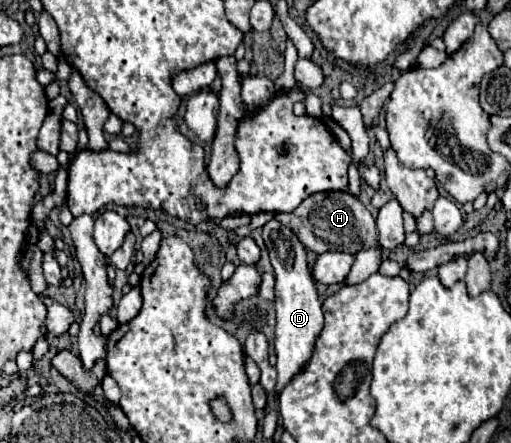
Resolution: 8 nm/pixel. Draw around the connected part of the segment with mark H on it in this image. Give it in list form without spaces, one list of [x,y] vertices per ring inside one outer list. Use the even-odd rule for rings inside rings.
[[[349,192],[311,194],[293,212],[275,214],[275,220],[279,220],[283,226],[287,226],[299,238],[299,242],[315,254],[329,252],[329,250],[357,254],[361,250],[369,250],[369,248],[379,246],[375,218],[359,202],[359,198],[353,198]],[[333,240],[335,240],[335,244],[331,244]]]

